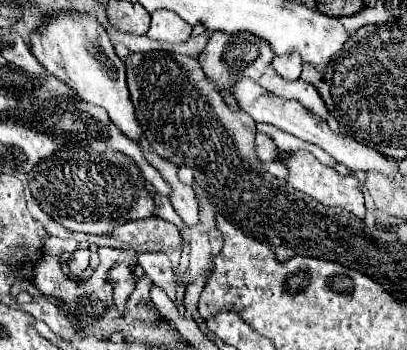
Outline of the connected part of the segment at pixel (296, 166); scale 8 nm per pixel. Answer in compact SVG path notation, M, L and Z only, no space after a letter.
M293 151L293 153L283 153L283 155L279 153L277 155L277 161L283 163L289 169L287 183L293 189L309 195L311 199L315 199L317 203L323 203L327 207L341 207L341 209L353 213L359 219L365 217L365 205L363 205L363 195L361 195L357 177L339 175L335 169L321 165L309 151Z

